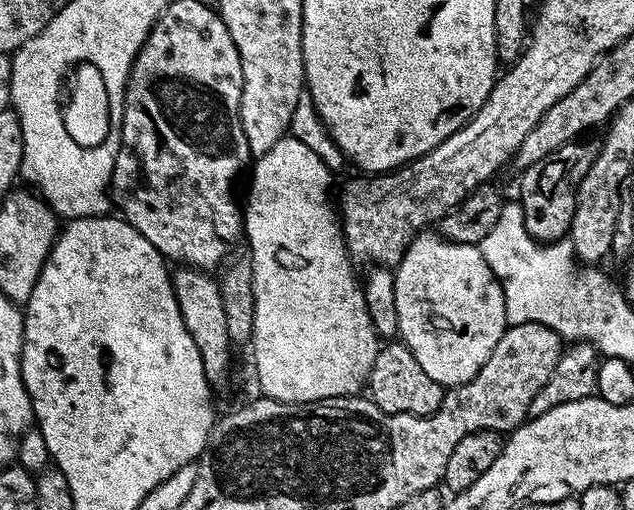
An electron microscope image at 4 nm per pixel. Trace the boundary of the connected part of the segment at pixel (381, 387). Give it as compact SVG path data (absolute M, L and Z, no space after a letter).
M390 341L379 346L374 353L368 380L368 397L384 413L389 415L431 415L440 409L447 388L440 381L432 381L420 361L412 357L405 343Z

